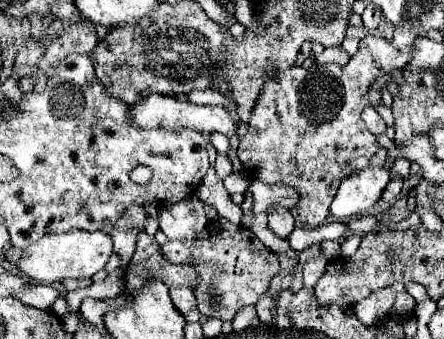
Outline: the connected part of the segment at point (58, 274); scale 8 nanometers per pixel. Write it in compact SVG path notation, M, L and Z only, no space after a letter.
M73 229L67 233L49 233L25 249L25 253L19 259L19 271L35 279L37 283L45 283L45 285L63 279L93 277L97 271L105 267L111 253L113 253L113 241L103 231L89 233L89 231Z

